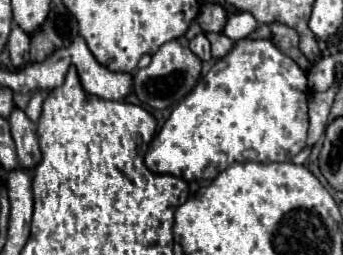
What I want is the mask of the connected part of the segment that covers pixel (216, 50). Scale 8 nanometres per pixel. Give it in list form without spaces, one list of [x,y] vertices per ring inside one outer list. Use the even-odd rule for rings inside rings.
[[[217,32],[217,34],[207,34],[209,42],[211,42],[211,56],[213,58],[223,58],[225,54],[229,54],[231,46],[233,46],[233,40],[227,38],[223,32]]]

